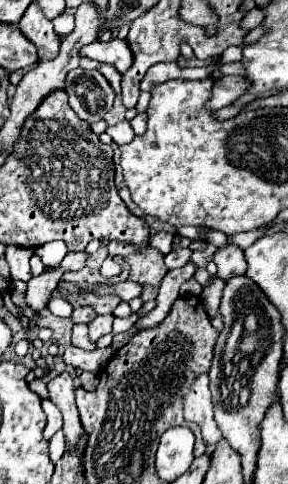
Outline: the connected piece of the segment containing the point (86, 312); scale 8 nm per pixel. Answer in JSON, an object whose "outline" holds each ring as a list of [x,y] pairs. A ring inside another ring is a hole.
{"outline":[[[84,306],[84,308],[76,308],[76,310],[72,312],[70,320],[72,320],[72,324],[88,324],[88,322],[90,322],[94,316],[96,316],[94,308]]]}

